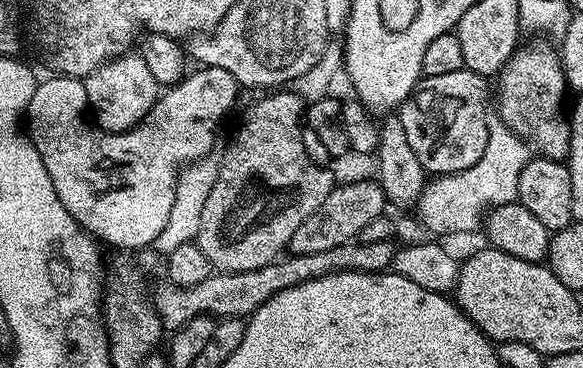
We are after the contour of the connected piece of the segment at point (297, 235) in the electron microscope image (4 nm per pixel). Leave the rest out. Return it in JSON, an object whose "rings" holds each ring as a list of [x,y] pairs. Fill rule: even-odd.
{"rings":[[[356,180],[353,184],[337,183],[332,189],[330,198],[294,230],[294,238],[290,238],[287,251],[294,256],[305,256],[306,254],[318,254],[326,250],[334,250],[334,246],[351,244],[357,239],[362,226],[374,222],[374,218],[385,215],[386,201],[384,191],[379,183],[372,180]]]}

